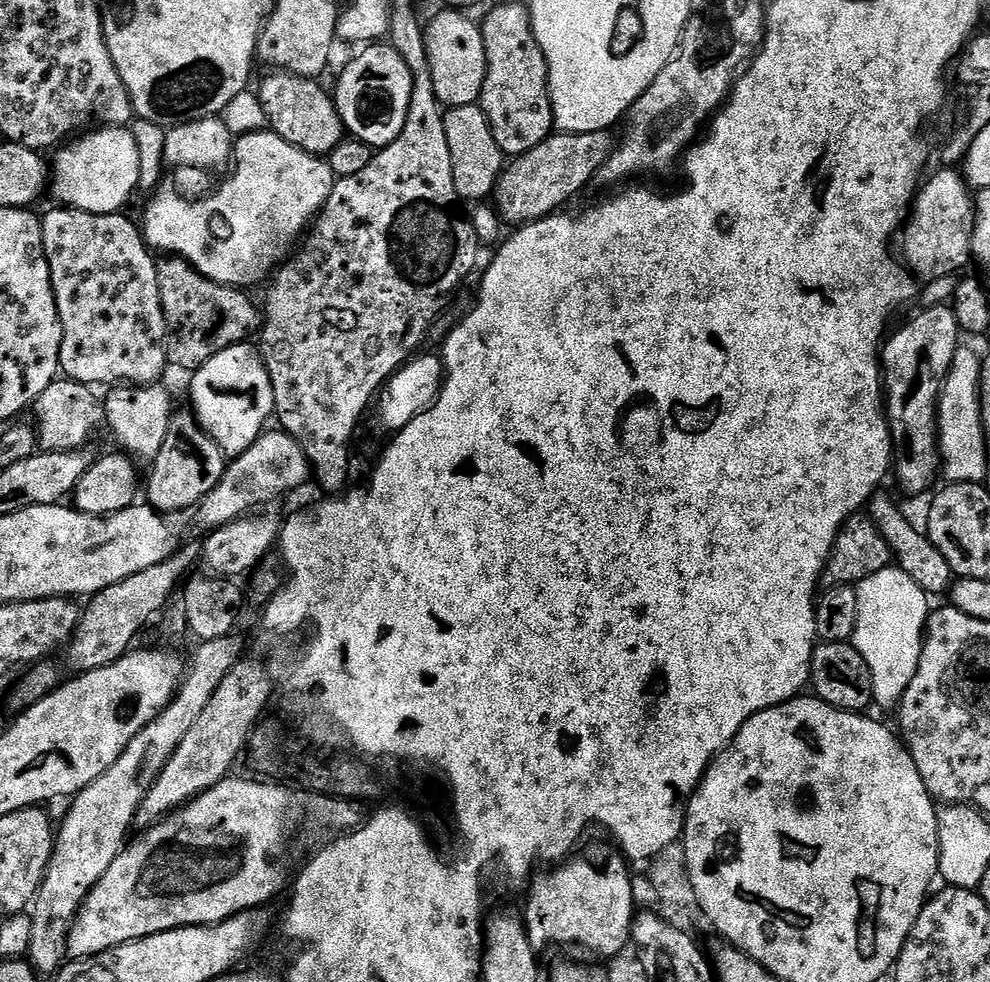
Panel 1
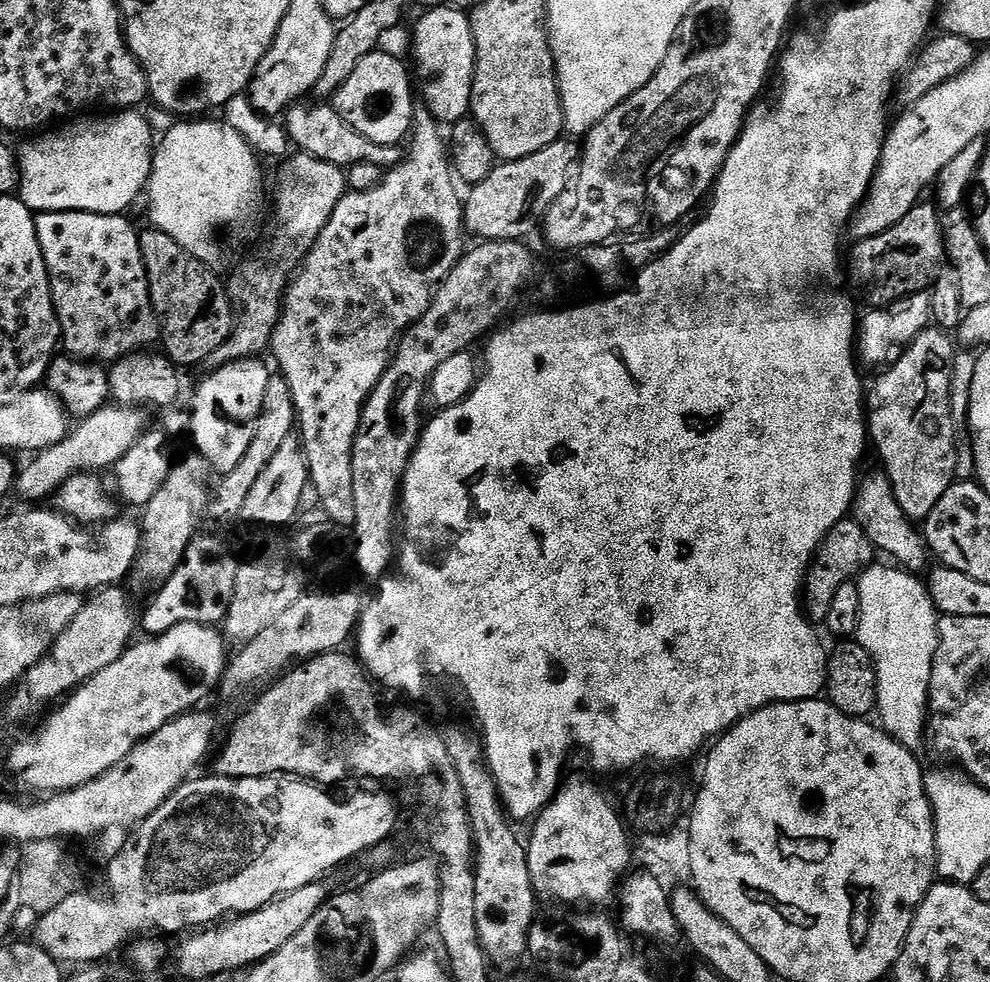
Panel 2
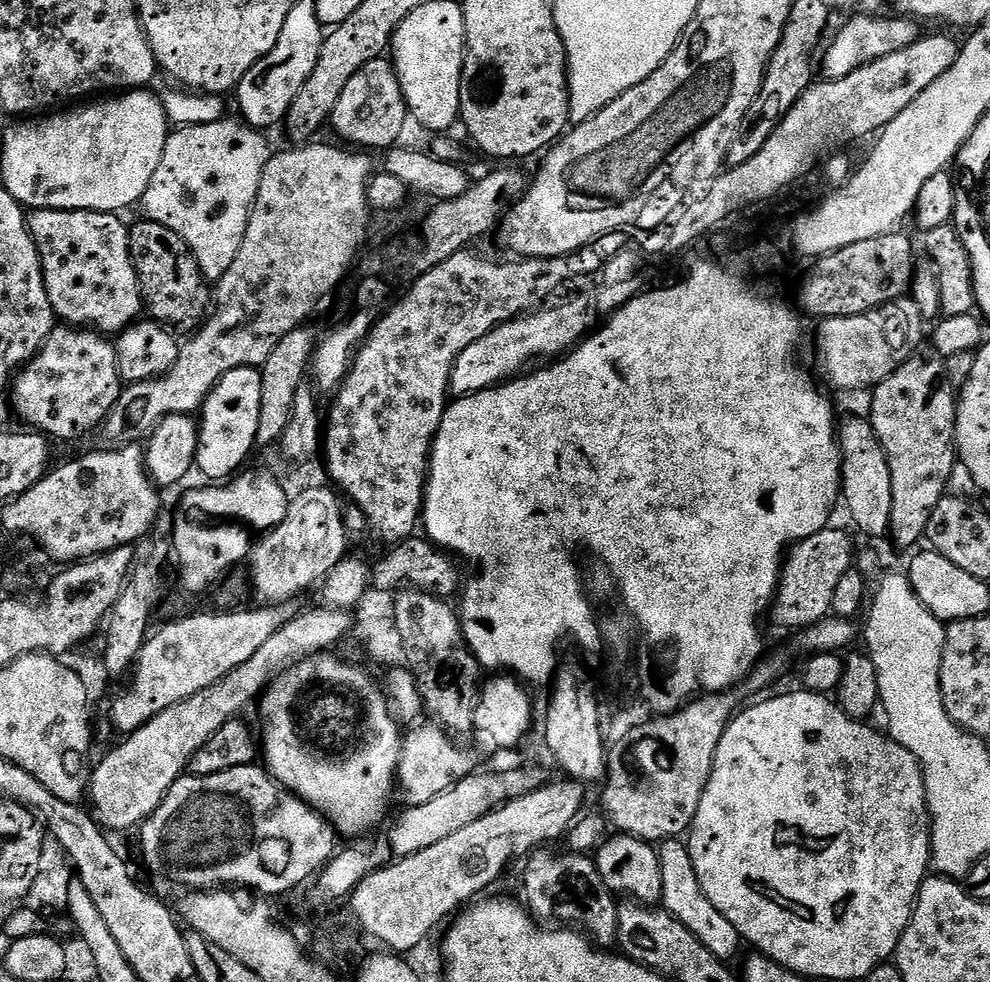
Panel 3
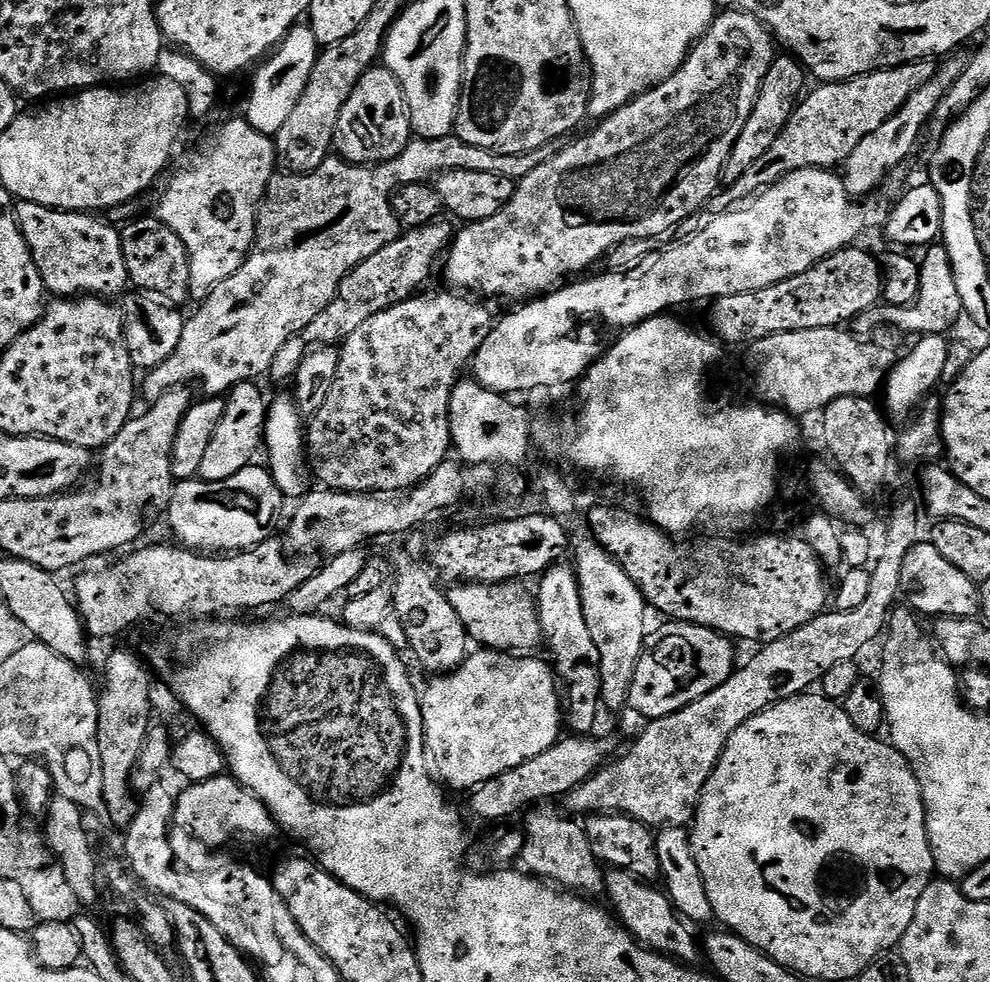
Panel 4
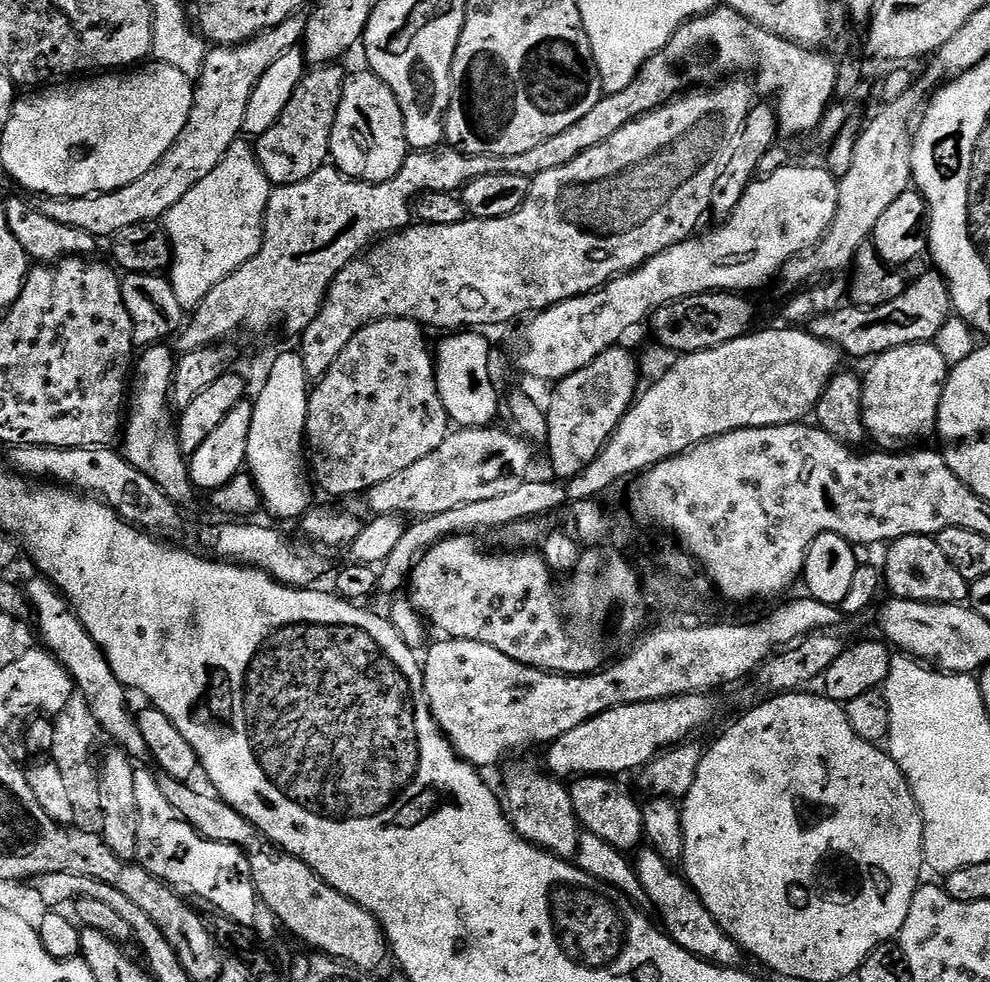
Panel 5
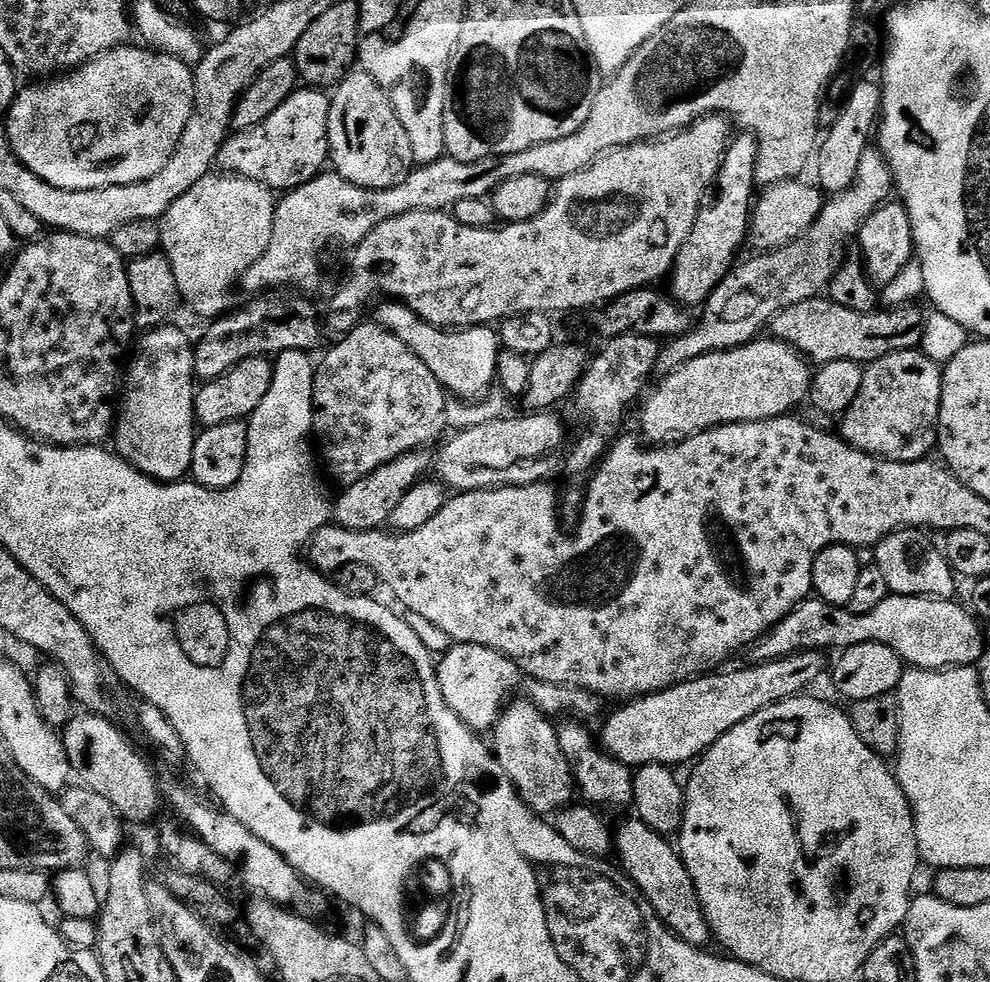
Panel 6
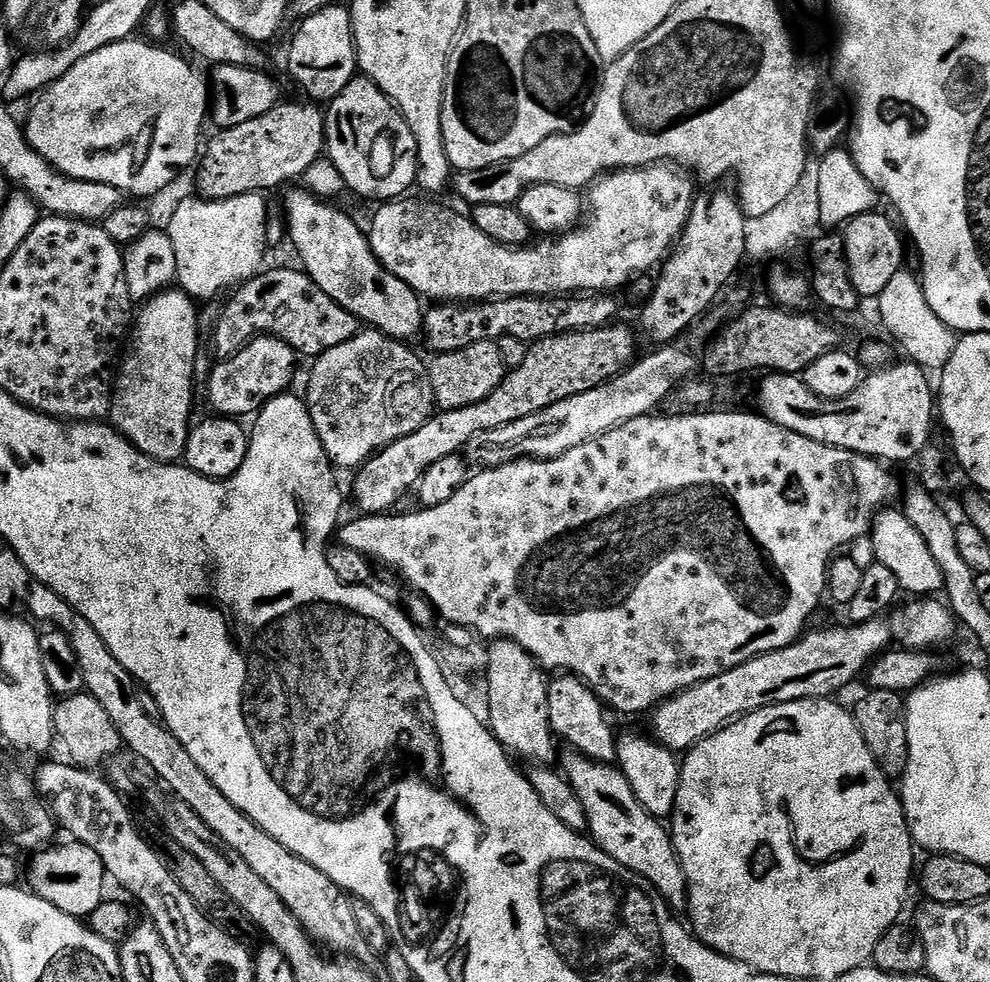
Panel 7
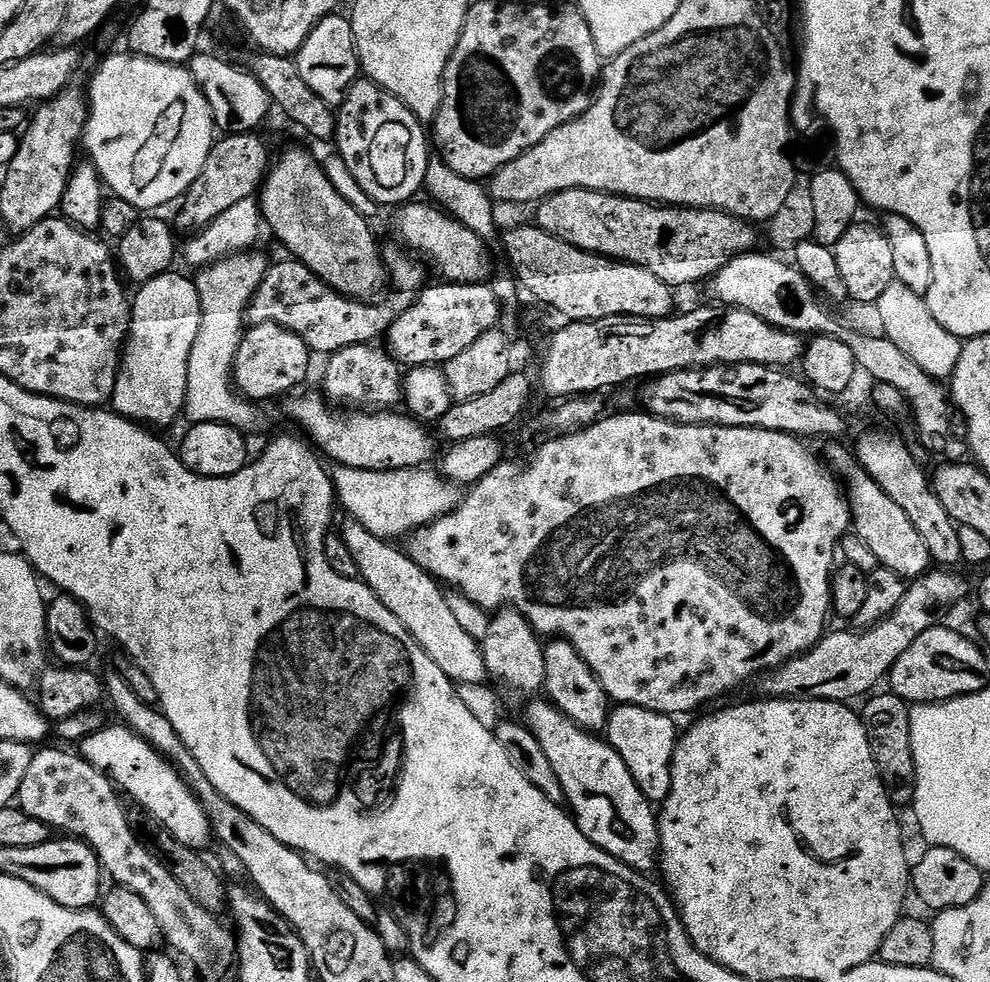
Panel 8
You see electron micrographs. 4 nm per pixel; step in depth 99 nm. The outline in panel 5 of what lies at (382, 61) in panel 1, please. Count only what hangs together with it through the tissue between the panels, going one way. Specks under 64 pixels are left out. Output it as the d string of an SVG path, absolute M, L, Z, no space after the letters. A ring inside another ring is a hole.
M371 70L347 77L342 90L342 102L334 118L330 138L330 160L344 175L367 184L381 184L398 174L410 151L406 126L398 98Z

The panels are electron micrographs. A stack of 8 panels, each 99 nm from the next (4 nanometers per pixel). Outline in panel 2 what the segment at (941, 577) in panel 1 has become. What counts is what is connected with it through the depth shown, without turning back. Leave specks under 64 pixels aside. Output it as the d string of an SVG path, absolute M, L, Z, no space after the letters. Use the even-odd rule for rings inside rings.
M876 470L867 476L868 473L857 483L856 496L852 499L850 509L851 519L862 526L862 531L866 533L866 538L870 538L877 553L885 552L889 561L895 562L906 572L923 573L929 567L928 560L930 561L923 531L905 514L902 506L898 506L898 498L894 498L890 478L884 471Z

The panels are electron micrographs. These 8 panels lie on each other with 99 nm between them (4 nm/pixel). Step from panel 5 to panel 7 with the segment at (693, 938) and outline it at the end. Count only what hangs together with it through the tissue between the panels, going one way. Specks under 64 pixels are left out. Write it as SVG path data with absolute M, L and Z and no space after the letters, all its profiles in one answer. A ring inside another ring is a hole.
M581 752L565 753L562 771L574 794L578 794L578 802L586 806L591 839L610 858L637 872L643 880L649 880L673 913L683 913L688 907L688 879L672 845L669 829L634 798L634 790L630 790L630 782L626 782L619 767L599 764Z

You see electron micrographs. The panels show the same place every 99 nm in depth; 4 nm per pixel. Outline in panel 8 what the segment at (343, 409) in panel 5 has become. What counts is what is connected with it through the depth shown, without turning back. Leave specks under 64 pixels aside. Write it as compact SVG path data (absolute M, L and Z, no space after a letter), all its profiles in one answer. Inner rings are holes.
M376 344L350 346L340 352L331 353L327 360L322 392L329 401L340 406L351 406L356 410L392 410L401 403L405 373L396 359L383 347Z

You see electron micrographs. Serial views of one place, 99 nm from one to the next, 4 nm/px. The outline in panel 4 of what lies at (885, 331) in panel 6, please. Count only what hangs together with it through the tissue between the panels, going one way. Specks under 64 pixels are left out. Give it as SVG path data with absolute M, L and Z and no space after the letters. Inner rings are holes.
M943 243L929 244L923 249L920 266L920 294L908 305L892 305L871 308L870 311L856 317L854 324L857 329L876 328L879 324L889 324L900 332L916 332L920 336L942 336L951 333L951 328L965 315L962 306L962 294L958 294L958 282L954 282L954 270L950 262L950 254L944 249Z

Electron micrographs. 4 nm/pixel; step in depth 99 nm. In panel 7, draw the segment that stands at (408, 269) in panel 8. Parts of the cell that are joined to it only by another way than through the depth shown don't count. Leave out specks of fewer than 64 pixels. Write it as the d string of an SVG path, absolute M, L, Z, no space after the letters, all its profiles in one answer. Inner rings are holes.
M299 267L270 268L247 280L227 297L228 305L221 310L212 332L217 361L229 360L256 336L276 336L301 357L315 358L326 350L334 350L334 346L342 346L342 342L350 342L350 338L362 331L357 316L338 306L334 298L311 283L307 272Z

